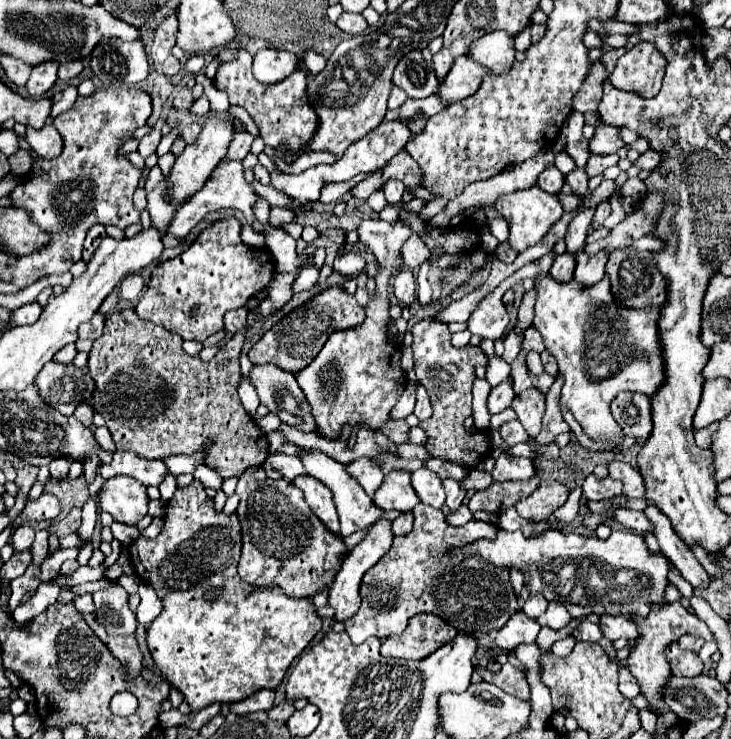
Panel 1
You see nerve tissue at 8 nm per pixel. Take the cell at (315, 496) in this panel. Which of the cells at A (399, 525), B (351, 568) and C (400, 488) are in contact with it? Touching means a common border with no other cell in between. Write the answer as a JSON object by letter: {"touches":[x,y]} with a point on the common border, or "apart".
{"A":"apart","B":"apart","C":"apart"}

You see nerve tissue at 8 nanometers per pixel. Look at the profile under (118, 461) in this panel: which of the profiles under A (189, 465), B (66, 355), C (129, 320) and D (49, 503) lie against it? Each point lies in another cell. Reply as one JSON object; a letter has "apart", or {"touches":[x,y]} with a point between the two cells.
{"A":{"touches":[166,465]},"B":"apart","C":{"touches":[138,454]},"D":"apart"}

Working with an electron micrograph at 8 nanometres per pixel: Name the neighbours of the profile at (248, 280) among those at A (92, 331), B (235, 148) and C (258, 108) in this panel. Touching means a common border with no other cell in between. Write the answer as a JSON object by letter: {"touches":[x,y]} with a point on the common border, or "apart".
{"A":"apart","B":"apart","C":"apart"}

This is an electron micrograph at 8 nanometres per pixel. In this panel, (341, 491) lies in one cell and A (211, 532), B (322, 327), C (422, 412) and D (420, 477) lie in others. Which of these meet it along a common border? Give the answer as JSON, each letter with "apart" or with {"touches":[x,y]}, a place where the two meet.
{"A":"apart","B":"apart","C":"apart","D":"apart"}

